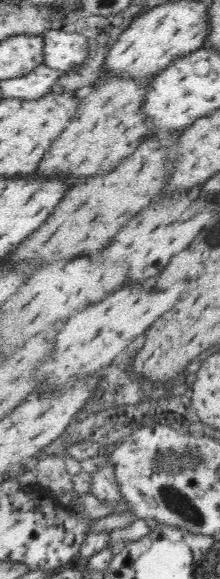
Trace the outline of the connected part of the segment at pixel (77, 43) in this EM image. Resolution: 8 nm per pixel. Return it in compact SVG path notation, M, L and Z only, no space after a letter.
M78 28L50 30L43 37L45 65L63 73L75 70L87 58L89 45Z

